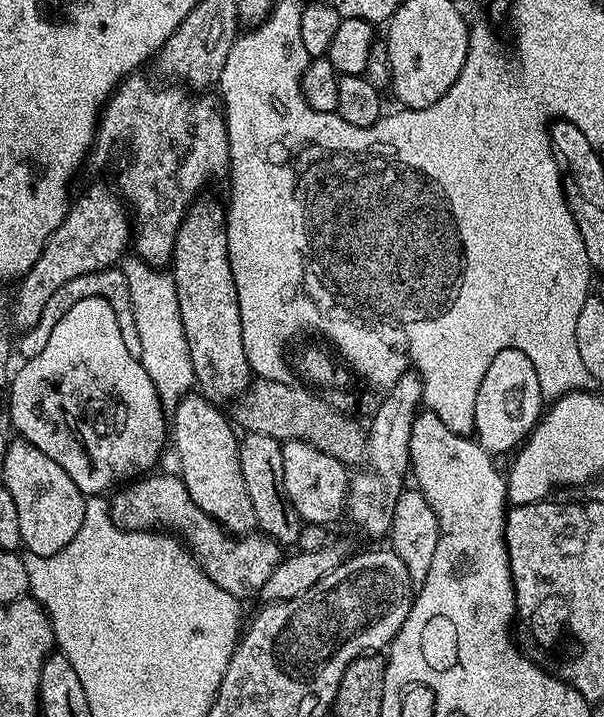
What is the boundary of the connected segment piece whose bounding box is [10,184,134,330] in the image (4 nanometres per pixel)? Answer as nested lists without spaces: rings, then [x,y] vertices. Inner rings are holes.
[[[94,184],[86,189],[84,196],[71,201],[68,214],[62,226],[46,242],[38,262],[19,281],[16,296],[10,300],[10,320],[17,329],[27,330],[38,322],[46,302],[50,302],[54,290],[66,286],[82,274],[94,274],[119,265],[122,257],[129,251],[134,229],[130,223],[130,212],[122,203],[121,197],[111,187],[103,188]]]

